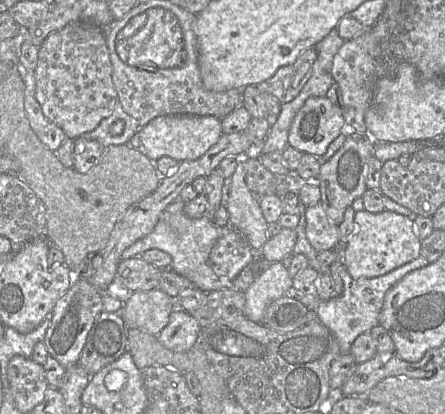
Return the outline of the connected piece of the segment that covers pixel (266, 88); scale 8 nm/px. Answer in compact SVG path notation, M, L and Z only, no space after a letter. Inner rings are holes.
M309 48L293 64L279 68L271 78L257 86L261 91L274 96L281 104L291 102L311 77L316 59L316 49Z

